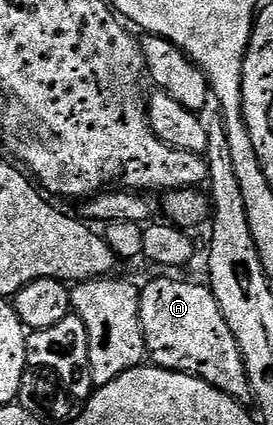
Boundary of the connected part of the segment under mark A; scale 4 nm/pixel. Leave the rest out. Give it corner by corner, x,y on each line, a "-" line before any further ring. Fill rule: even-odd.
162,274
159,280
150,280
140,288
140,322
146,343
146,355
155,368
167,368
173,372
183,372
200,378
216,390
224,390
232,398
246,402
251,399
250,379
240,354
240,346
224,322
224,314
216,302
214,293
205,283
189,284
186,280
169,280
169,275

